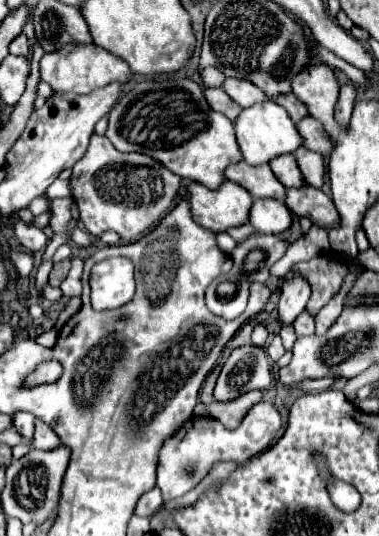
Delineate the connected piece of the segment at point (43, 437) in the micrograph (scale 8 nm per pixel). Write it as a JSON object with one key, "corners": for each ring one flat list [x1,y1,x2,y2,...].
{"corners":[[35,420,35,434,33,434,31,448,35,448,35,450,53,450,59,444,61,444,59,436,45,422]]}

